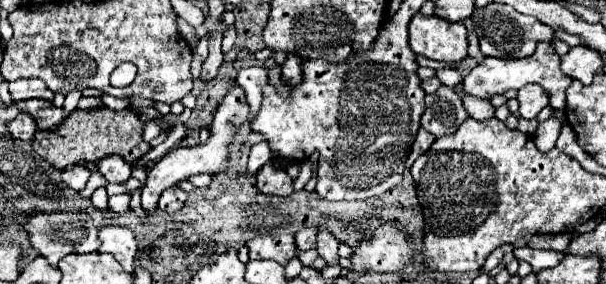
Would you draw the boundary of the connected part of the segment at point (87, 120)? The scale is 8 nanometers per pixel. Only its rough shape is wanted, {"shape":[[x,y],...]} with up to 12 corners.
{"shape":[[76,109],[32,147],[58,169],[152,149],[132,109]]}

